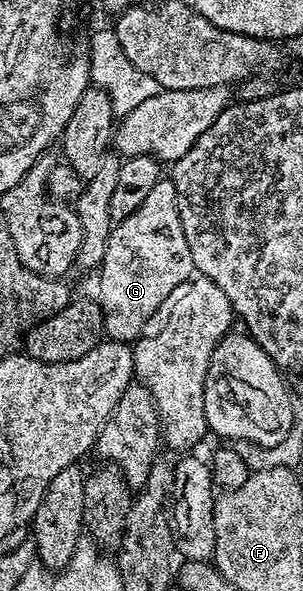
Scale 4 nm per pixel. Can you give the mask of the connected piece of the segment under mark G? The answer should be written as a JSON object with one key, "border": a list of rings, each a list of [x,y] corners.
{"border":[[[163,178],[147,194],[147,199],[135,214],[116,221],[113,233],[107,242],[107,254],[103,254],[99,265],[101,277],[97,280],[96,299],[101,306],[105,319],[105,336],[111,340],[133,342],[146,331],[145,323],[156,317],[157,311],[163,306],[167,294],[175,290],[183,282],[187,282],[195,272],[191,250],[187,246],[187,238],[183,234],[183,222],[179,218],[177,191],[172,179]]]}

